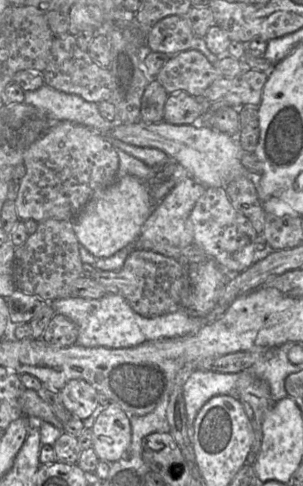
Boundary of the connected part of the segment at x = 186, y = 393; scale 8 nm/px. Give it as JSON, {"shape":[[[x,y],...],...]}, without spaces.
{"shape":[[[194,370],[184,384],[183,397],[188,435],[192,442],[194,420],[202,406],[216,395],[236,394],[238,373]]]}

